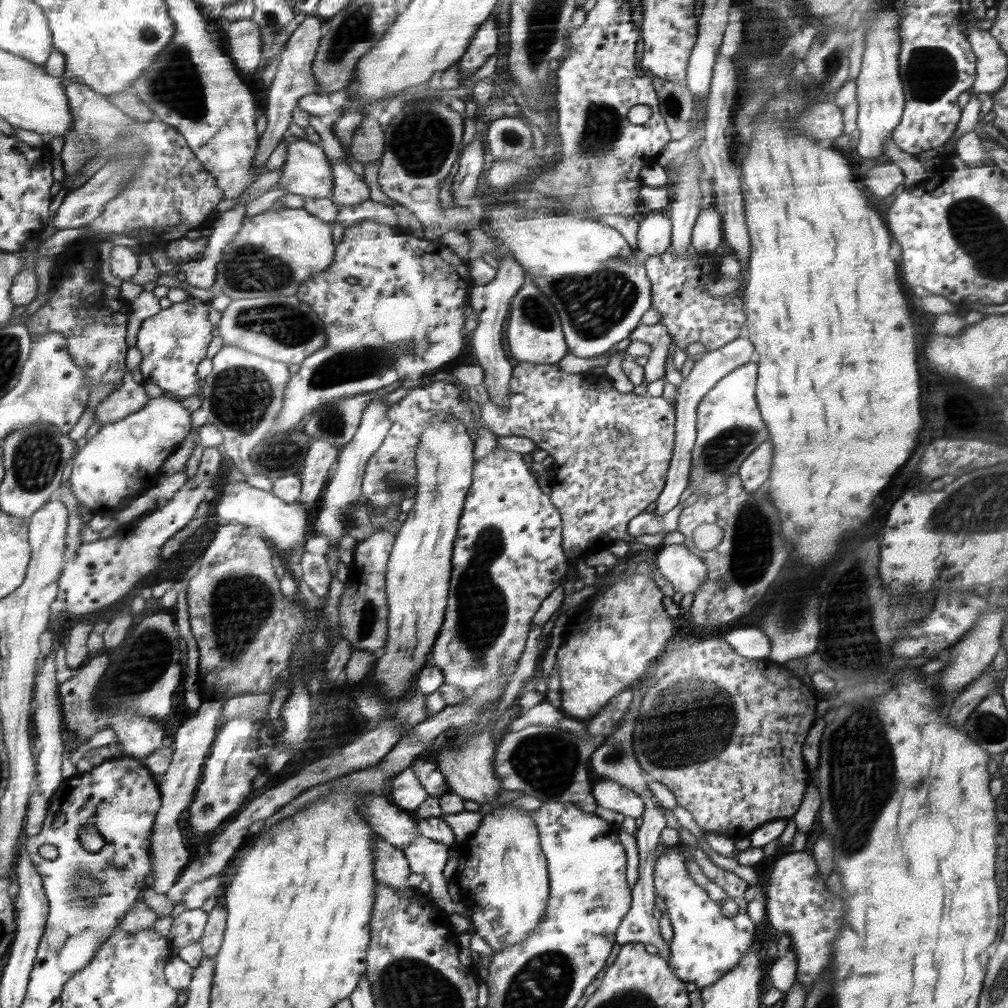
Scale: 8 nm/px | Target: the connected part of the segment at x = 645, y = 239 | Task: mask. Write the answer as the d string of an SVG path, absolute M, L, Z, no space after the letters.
M667 209L643 215L637 232L638 249L649 256L664 253L671 246L671 228Z

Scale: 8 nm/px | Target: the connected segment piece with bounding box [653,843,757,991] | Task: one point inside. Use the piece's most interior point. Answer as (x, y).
(705, 945)

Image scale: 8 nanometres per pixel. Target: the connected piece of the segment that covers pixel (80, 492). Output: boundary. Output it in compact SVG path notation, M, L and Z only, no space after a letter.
M165 394L157 397L138 412L112 424L102 426L98 434L80 450L74 458L71 482L77 498L93 511L104 512L104 508L116 508L122 504L132 504L157 488L165 473L162 468L176 453L186 438L192 433L193 412L185 408L180 400Z

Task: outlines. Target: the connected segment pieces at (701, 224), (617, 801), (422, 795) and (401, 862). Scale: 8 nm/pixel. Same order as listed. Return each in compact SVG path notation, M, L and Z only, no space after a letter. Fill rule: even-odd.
M704 210L698 214L693 226L692 243L698 254L714 252L723 240L723 230L720 228L720 214L716 210Z
M601 778L601 781L594 785L593 793L598 805L604 808L615 810L635 819L646 815L646 806L642 798L634 790L622 786L614 780Z
M412 766L393 777L390 794L390 802L409 813L418 808L429 796L426 789L420 785Z
M381 837L374 842L374 871L379 883L394 890L409 888L408 876L412 874L409 862L402 850Z

